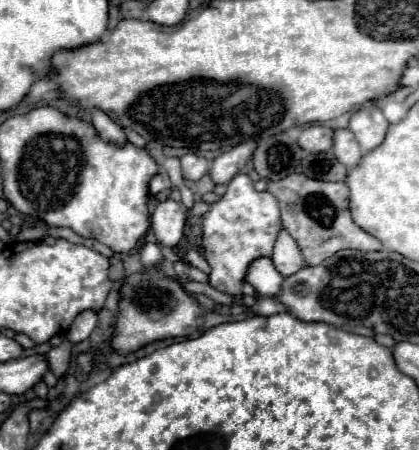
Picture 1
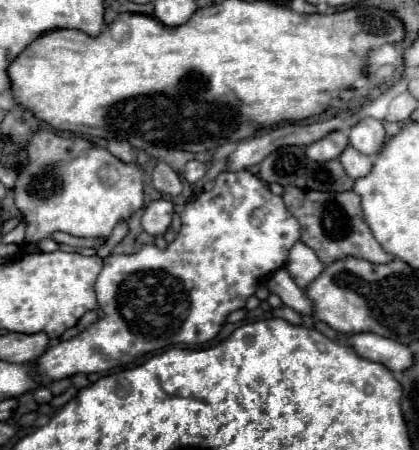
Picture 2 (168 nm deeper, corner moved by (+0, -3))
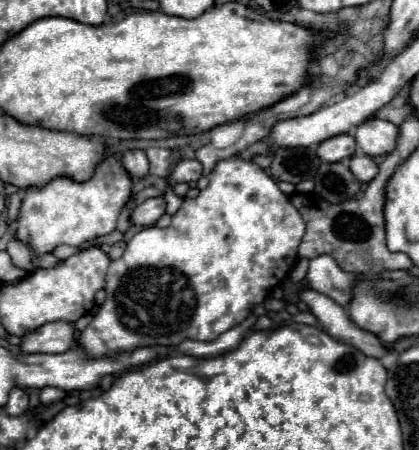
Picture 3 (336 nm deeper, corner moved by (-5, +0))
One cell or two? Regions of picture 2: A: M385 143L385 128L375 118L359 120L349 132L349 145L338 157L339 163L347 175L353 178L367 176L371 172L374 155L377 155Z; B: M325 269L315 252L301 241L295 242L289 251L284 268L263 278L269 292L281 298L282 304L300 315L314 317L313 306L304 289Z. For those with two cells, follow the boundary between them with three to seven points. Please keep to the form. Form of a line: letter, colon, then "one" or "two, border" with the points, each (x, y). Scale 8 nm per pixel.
A: two, border (349, 145), (361, 152), (373, 157)
B: two, border (284, 267), (290, 277), (303, 289)

